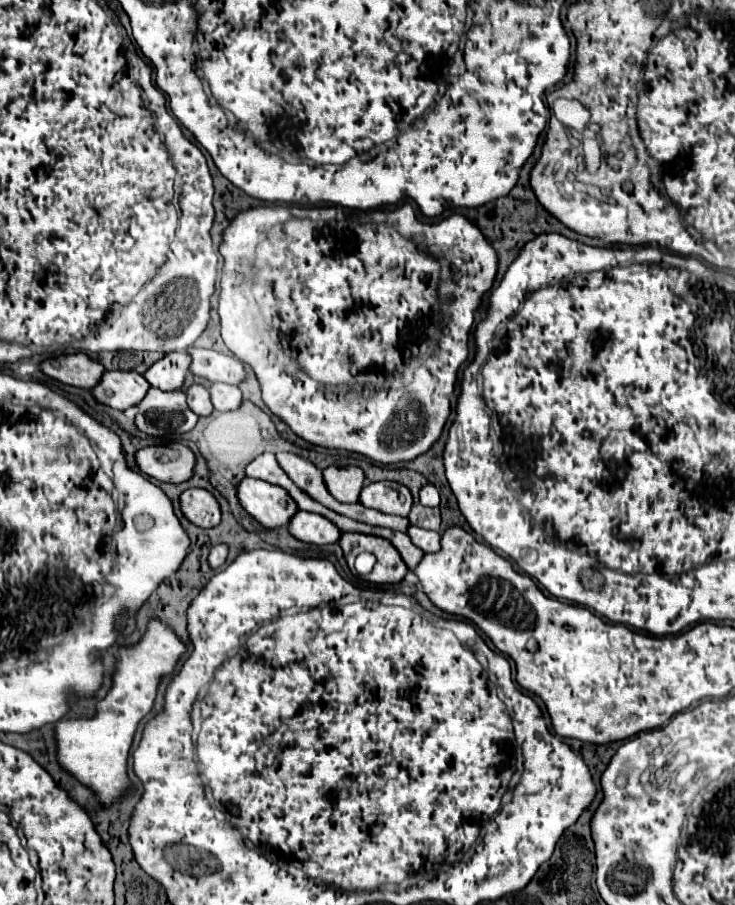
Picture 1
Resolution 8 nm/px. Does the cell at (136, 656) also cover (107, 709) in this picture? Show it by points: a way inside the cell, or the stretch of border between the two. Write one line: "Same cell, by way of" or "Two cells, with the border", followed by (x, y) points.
Same cell, by way of (122, 682)

